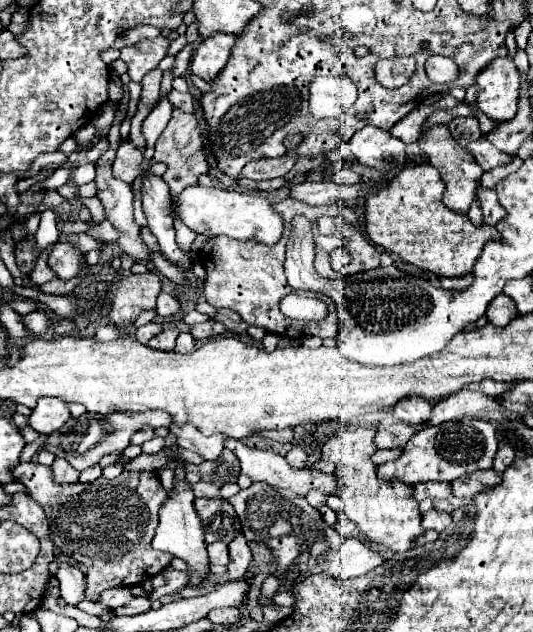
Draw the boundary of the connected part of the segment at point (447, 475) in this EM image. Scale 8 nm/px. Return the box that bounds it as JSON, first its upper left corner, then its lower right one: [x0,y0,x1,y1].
[378,418,498,484]

